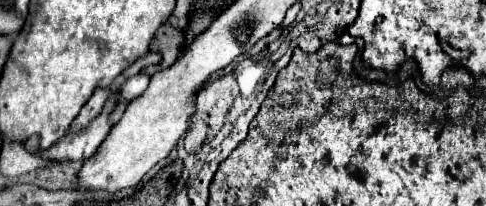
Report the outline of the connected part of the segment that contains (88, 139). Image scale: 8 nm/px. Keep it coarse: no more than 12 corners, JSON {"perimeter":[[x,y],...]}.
{"perimeter":[[118,88],[112,90],[102,114],[80,134],[66,134],[48,150],[38,138],[26,148],[46,160],[84,162],[110,132]]}

